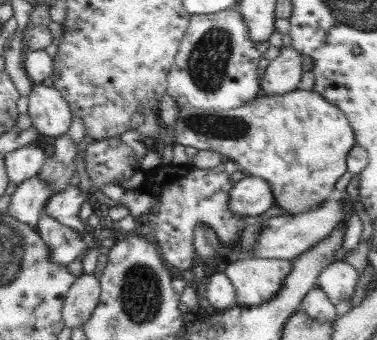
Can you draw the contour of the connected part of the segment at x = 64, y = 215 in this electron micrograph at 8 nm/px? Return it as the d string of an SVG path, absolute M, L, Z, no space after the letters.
M70 185L66 190L53 194L47 202L46 214L60 224L77 230L81 235L90 236L92 229L80 220L80 208L87 201L86 192L79 187Z

